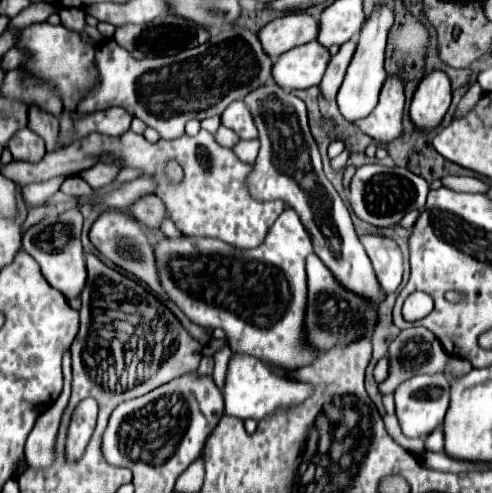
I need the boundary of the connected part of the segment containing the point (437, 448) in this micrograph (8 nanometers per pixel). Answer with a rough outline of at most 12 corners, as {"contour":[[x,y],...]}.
{"contour":[[443,426],[425,438],[425,448],[443,452]]}

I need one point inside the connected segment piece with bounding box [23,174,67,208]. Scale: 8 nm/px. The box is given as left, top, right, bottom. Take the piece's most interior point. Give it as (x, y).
(36, 193)

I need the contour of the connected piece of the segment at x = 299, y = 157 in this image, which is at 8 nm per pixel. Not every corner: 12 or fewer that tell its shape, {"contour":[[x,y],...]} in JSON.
{"contour":[[271,80],[245,98],[257,200],[299,214],[347,290],[379,304],[369,256],[323,174],[303,100]]}

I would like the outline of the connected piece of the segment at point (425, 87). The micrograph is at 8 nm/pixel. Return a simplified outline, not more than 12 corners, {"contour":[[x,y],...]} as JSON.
{"contour":[[429,70],[411,100],[411,120],[435,128],[451,104],[451,80]]}

